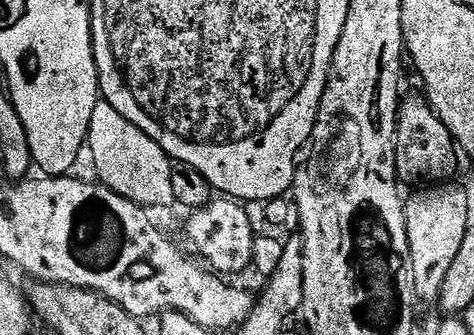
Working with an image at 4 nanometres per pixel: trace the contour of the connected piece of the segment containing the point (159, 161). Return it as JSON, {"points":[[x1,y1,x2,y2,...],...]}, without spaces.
{"points":[[99,102,93,109,86,146,91,147,91,159,95,162,98,182,111,191,137,203,144,209,167,207,175,203,173,197,172,160,163,152,161,145,153,141,137,125,125,121,113,105]]}

